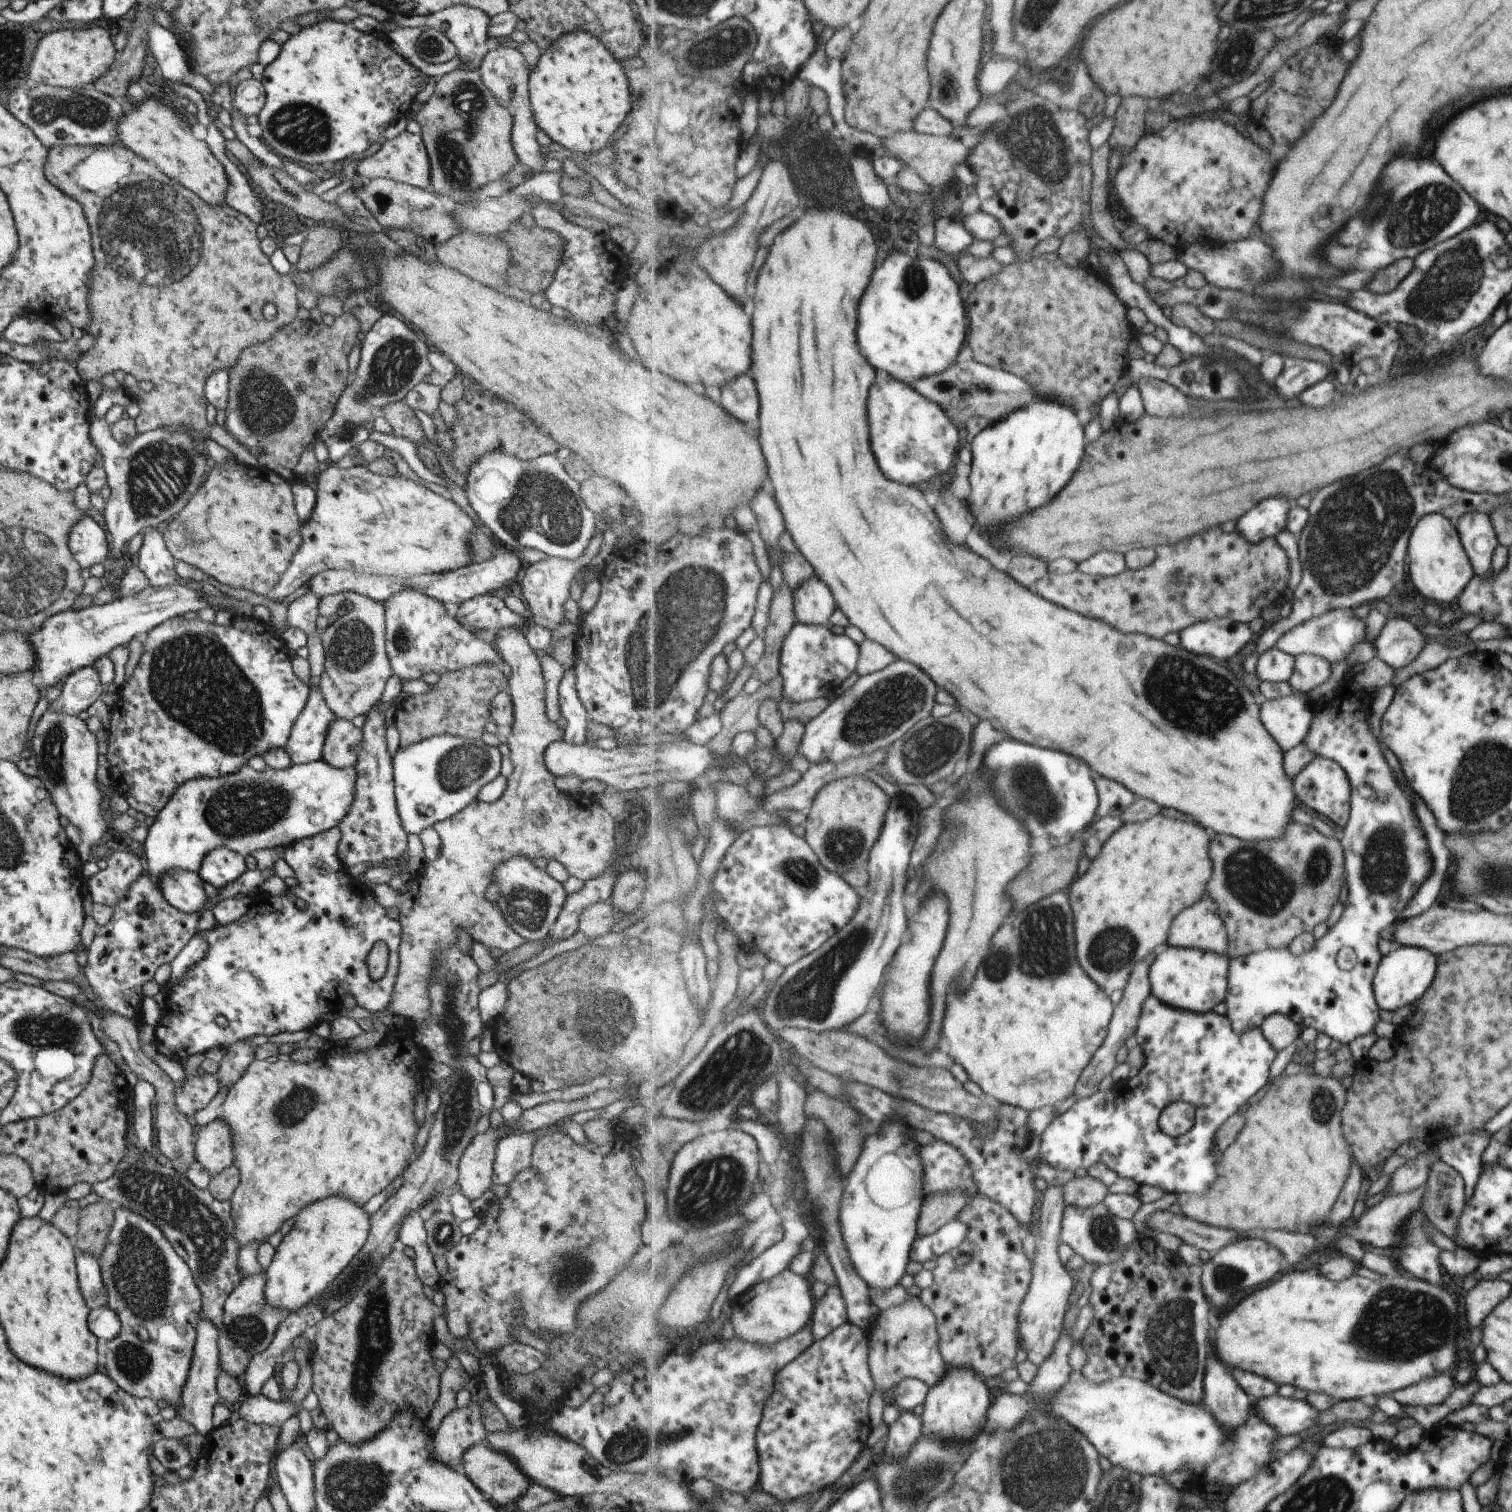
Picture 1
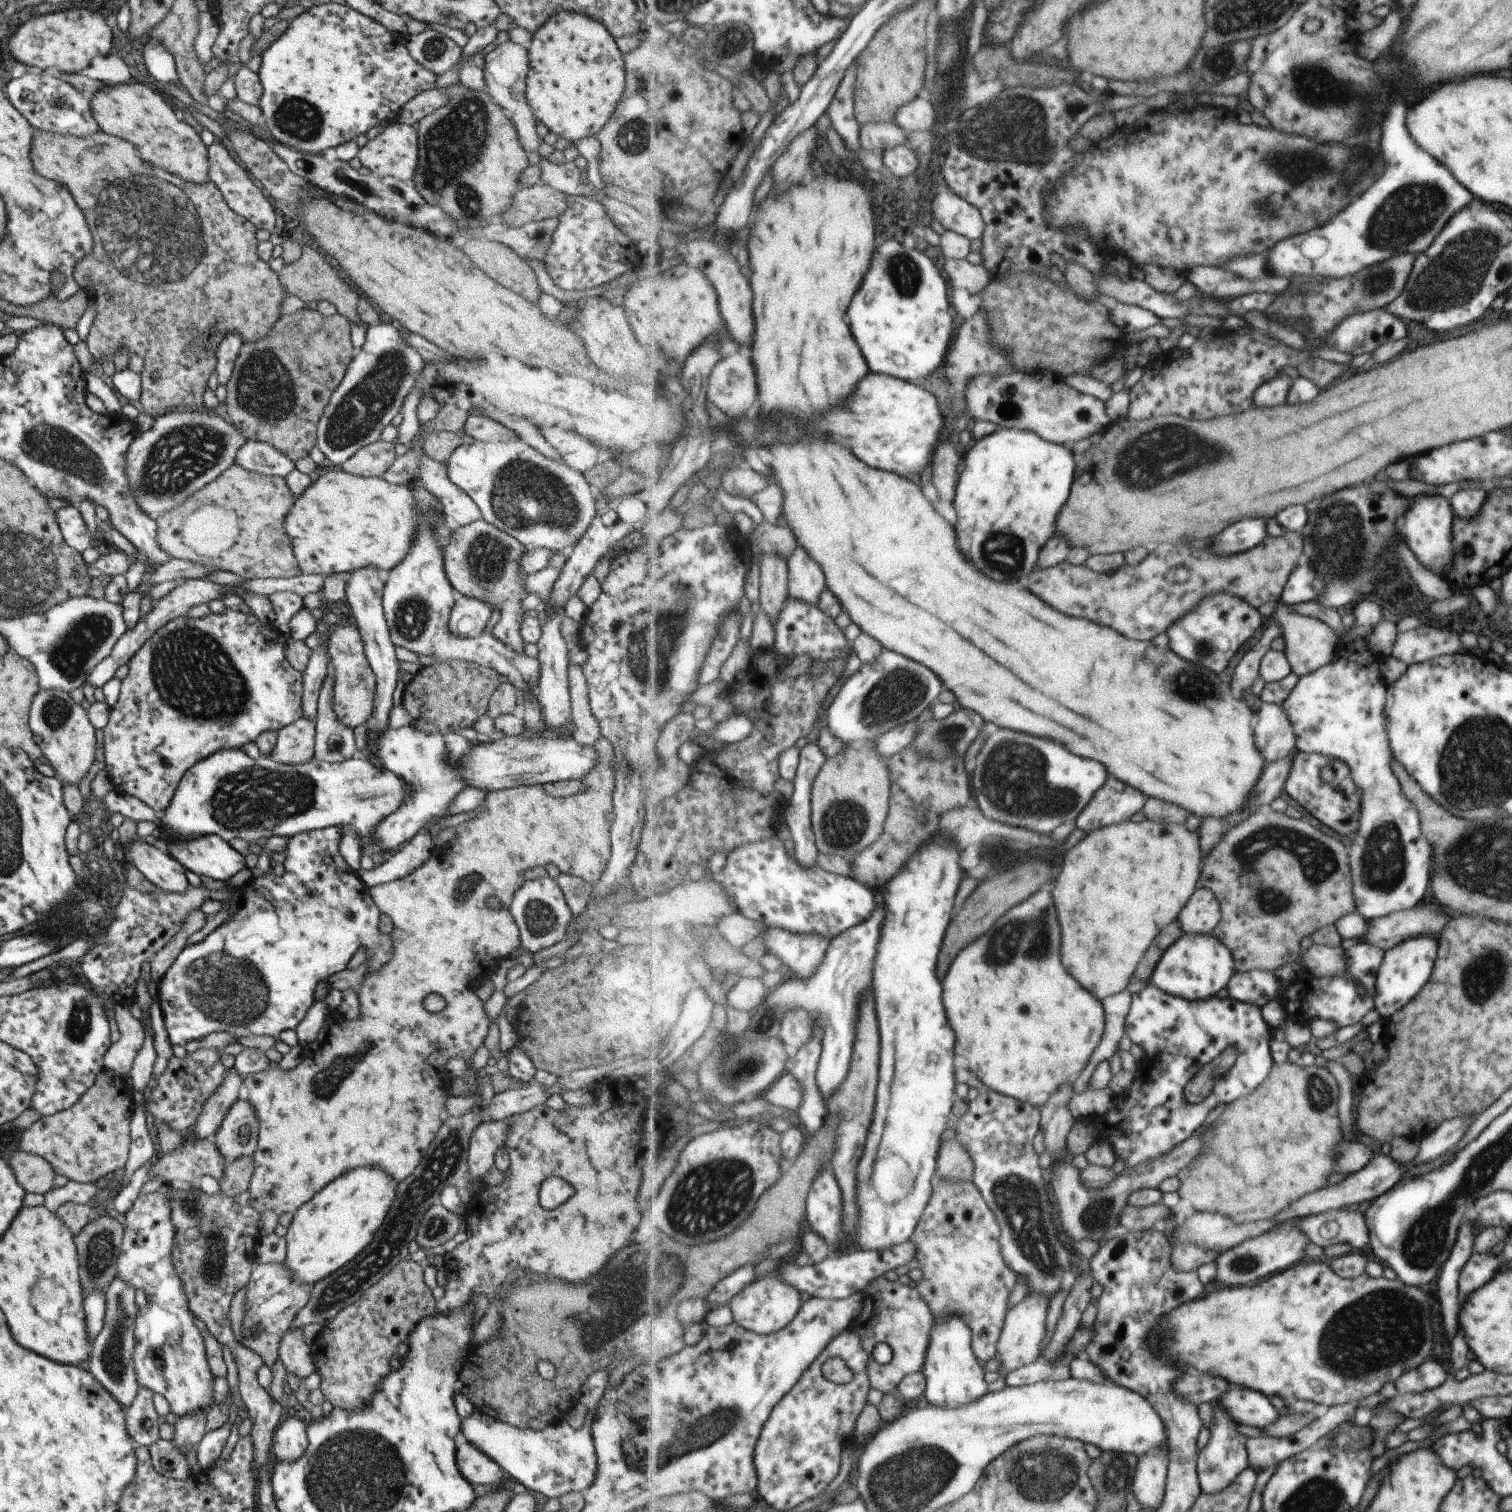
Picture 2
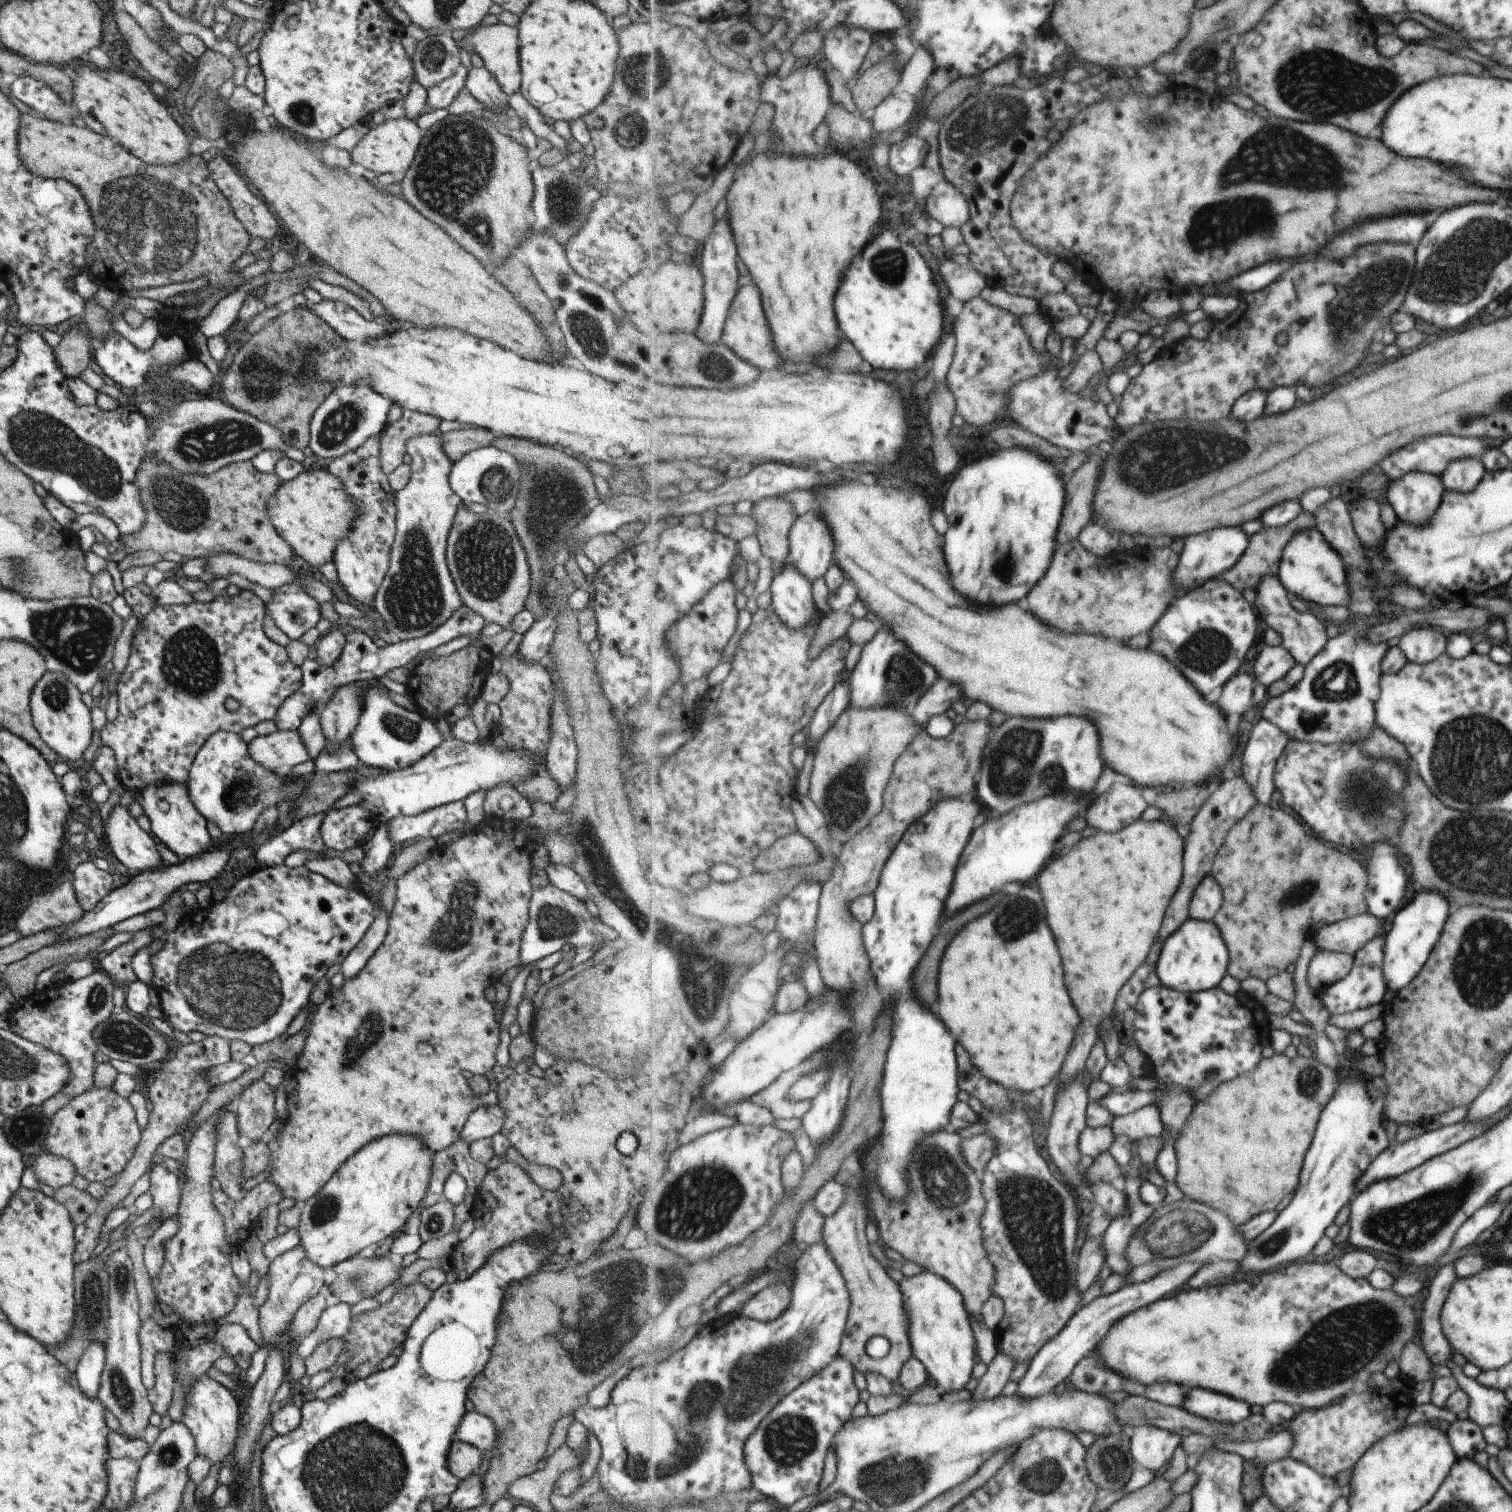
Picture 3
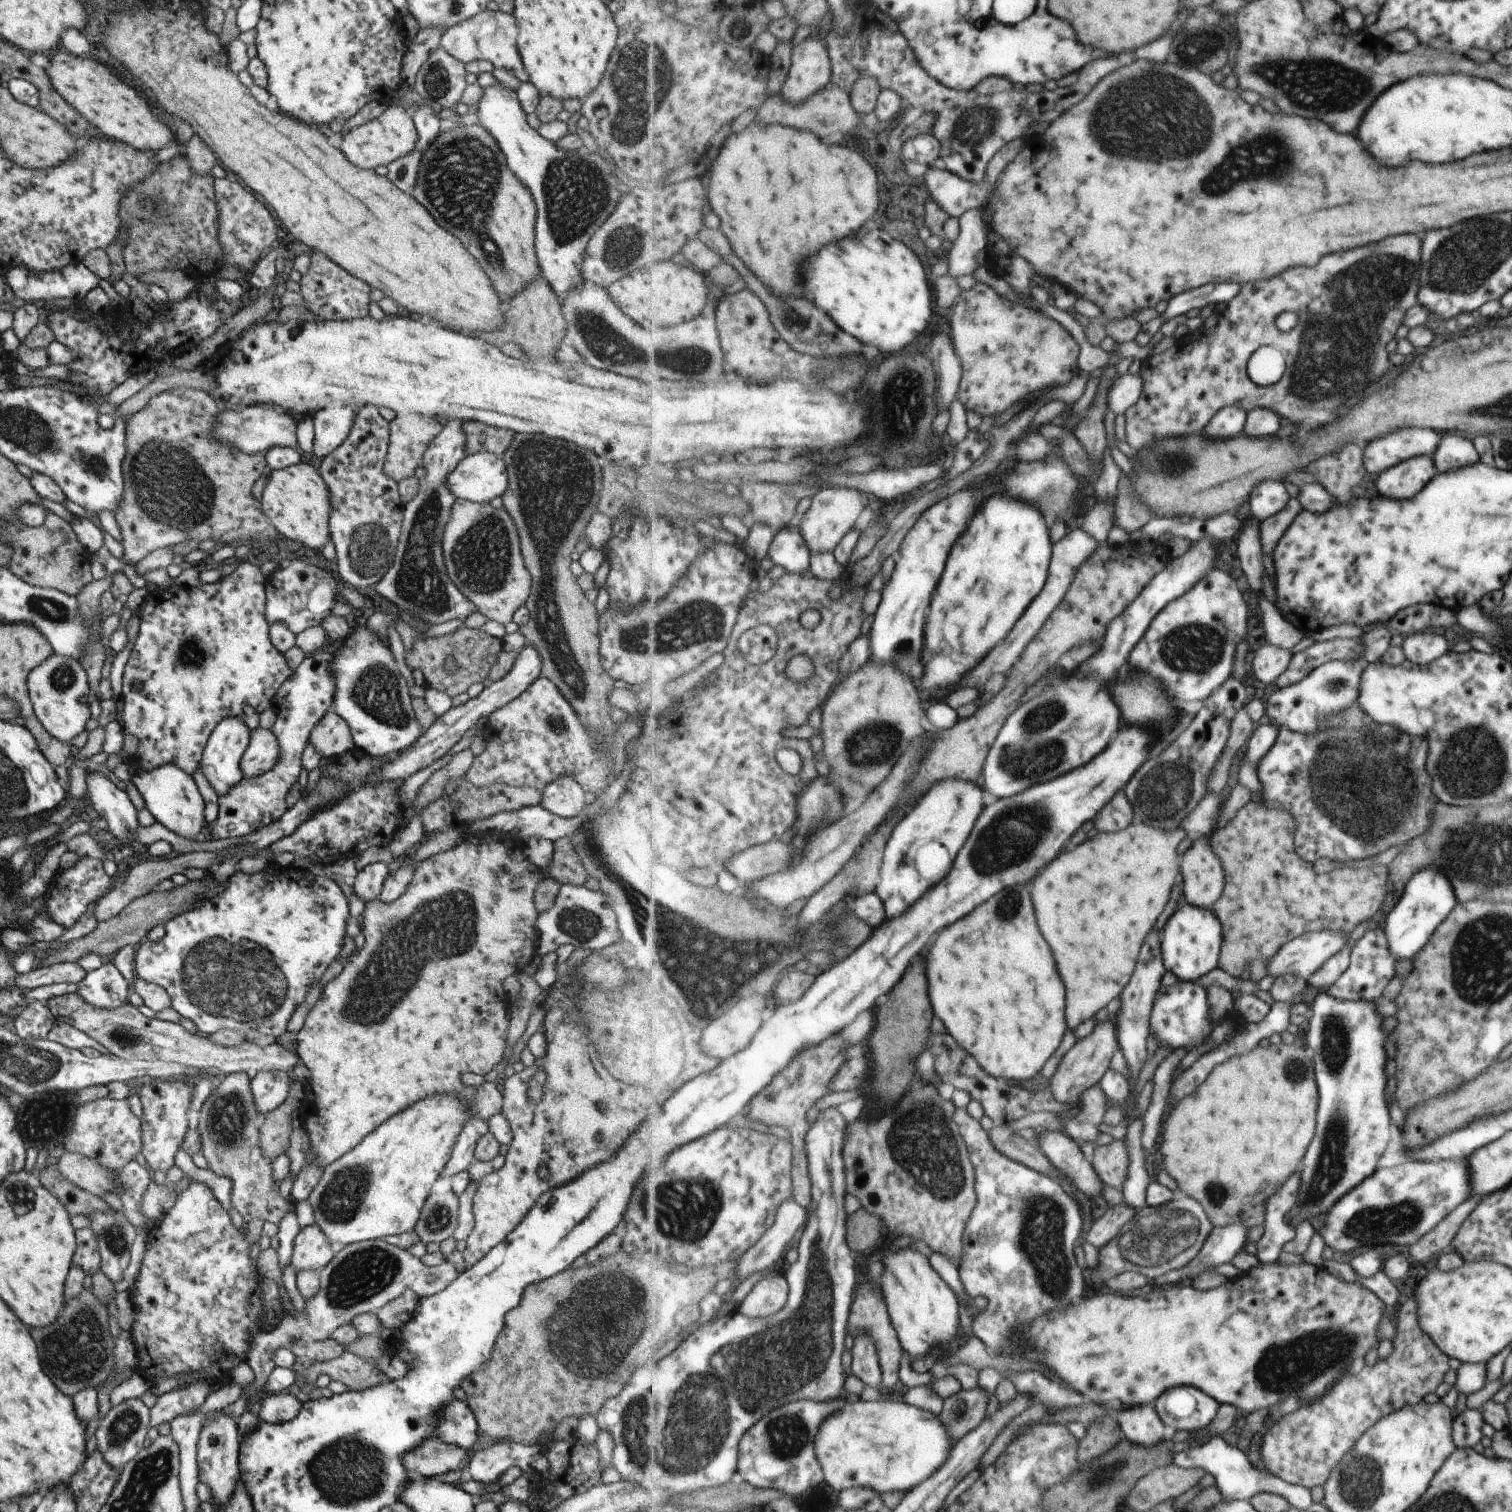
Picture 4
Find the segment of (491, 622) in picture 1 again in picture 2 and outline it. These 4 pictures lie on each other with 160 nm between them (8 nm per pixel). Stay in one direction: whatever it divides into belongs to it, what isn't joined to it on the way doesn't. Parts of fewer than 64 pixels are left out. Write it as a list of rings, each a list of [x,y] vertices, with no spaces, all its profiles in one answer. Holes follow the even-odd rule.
[[[456,595],[450,608],[447,628],[452,637],[473,638],[483,632],[490,612],[490,606],[484,602]]]

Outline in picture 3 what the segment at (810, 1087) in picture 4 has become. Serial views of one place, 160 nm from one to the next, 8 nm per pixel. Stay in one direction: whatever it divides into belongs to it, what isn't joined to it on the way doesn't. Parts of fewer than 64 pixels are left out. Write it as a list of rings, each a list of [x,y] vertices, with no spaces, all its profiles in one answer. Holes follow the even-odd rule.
[[[814,1198],[813,1201],[807,1201],[796,1218],[793,1236],[795,1241],[803,1242],[808,1247],[824,1242],[826,1217],[822,1212],[819,1212]]]

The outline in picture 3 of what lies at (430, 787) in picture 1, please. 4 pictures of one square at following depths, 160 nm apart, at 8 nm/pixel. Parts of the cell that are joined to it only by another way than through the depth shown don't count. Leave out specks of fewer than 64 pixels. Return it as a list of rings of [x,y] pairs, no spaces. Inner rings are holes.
[[[367,685],[362,692],[358,721],[348,740],[361,765],[381,770],[408,767],[442,741],[431,720],[417,711],[409,711],[399,706],[387,693],[376,689],[375,685]],[[377,823],[362,845],[364,855],[360,861],[360,870],[372,879],[379,870],[388,867],[397,852],[387,838],[386,823]]]

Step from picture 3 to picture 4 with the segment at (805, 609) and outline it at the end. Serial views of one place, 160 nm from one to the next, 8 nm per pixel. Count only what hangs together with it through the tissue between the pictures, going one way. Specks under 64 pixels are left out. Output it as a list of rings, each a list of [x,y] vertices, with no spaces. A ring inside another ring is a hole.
[[[798,527],[782,528],[769,545],[767,554],[775,564],[784,566],[789,573],[808,571],[810,546]]]

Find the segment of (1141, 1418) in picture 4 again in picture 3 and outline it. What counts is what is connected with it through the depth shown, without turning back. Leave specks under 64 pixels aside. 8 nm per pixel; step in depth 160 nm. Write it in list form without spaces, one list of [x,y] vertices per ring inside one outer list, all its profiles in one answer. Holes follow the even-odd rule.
[[[1151,1425],[1136,1426],[1130,1435],[1132,1442],[1131,1450],[1134,1460],[1144,1468],[1154,1470],[1155,1475],[1157,1474],[1157,1470],[1161,1470],[1161,1468],[1173,1458],[1177,1446],[1181,1445],[1182,1442],[1182,1437],[1179,1436],[1179,1434]]]

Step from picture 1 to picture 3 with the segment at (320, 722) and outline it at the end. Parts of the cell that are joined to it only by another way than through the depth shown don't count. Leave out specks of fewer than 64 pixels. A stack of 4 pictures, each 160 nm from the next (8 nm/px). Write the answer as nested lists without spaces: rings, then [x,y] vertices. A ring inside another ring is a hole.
[[[277,730],[268,735],[256,735],[246,747],[255,764],[274,771],[281,767],[291,769],[308,760],[301,742],[296,730]]]

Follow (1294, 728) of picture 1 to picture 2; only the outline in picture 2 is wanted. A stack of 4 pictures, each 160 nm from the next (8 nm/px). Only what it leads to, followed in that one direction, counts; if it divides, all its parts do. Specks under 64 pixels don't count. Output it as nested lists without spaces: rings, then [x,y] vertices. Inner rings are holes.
[[[1262,703],[1256,713],[1257,746],[1265,754],[1267,766],[1287,758],[1296,748],[1296,734],[1281,705]]]

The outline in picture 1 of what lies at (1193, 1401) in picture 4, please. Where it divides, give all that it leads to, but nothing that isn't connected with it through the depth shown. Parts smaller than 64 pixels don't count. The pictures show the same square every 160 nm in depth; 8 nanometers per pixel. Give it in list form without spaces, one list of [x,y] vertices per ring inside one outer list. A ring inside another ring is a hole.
[[[1278,1395],[1257,1399],[1256,1414],[1265,1419],[1279,1435],[1289,1436],[1303,1432],[1315,1425],[1319,1420],[1319,1411],[1304,1400],[1283,1398]]]

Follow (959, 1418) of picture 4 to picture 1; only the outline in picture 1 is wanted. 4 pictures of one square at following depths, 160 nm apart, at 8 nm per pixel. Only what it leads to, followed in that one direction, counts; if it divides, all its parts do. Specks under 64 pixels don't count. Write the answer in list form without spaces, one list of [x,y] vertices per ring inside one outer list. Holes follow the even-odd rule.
[[[1052,1184],[1046,1187],[1044,1199],[1040,1207],[1040,1228],[1037,1236],[1034,1276],[1030,1284],[1030,1292],[1022,1302],[1021,1313],[1018,1316],[1018,1333],[1021,1335],[1021,1349],[1026,1351],[1027,1360],[1041,1366],[1054,1351],[1058,1336],[1063,1330],[1068,1313],[1069,1298],[1073,1292],[1073,1280],[1069,1271],[1063,1268],[1059,1258],[1059,1244],[1062,1220],[1066,1207],[1064,1186]]]

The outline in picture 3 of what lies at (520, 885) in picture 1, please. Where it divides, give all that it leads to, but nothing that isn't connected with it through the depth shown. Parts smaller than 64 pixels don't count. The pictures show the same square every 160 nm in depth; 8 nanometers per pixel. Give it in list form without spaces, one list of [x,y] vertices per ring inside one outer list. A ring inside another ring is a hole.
[[[551,884],[531,890],[529,902],[528,919],[523,934],[520,936],[518,965],[539,960],[552,952],[559,951],[563,944],[571,944],[575,950],[573,964],[576,967],[591,958],[595,950],[604,943],[611,944],[617,941],[615,931],[601,923],[597,917],[591,917],[578,898],[572,897],[572,894],[555,888]]]

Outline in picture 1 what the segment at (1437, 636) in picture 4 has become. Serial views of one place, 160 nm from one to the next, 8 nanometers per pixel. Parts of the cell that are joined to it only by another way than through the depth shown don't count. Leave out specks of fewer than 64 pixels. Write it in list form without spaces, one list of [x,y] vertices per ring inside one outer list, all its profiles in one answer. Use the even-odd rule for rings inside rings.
[[[1387,619],[1379,636],[1374,640],[1375,661],[1383,662],[1386,669],[1407,666],[1427,643],[1424,635],[1406,619]]]

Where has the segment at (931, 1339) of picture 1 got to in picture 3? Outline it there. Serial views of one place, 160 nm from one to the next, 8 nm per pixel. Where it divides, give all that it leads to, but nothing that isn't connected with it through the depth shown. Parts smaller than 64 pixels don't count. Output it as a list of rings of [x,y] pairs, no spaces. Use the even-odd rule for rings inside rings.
[[[847,1190],[846,1203],[836,1213],[826,1217],[824,1226],[824,1242],[846,1278],[852,1298],[846,1334],[842,1338],[839,1356],[850,1360],[855,1370],[864,1376],[866,1372],[873,1371],[895,1382],[899,1380],[905,1363],[911,1357],[915,1357],[910,1341],[910,1319],[906,1313],[905,1295],[899,1290],[899,1283],[887,1274],[885,1267],[879,1264],[879,1260],[873,1256],[869,1248],[867,1216],[870,1222],[874,1220],[867,1198],[864,1197],[861,1202],[855,1190]],[[875,1335],[885,1337],[890,1344],[889,1352],[882,1358],[871,1357],[867,1354],[867,1342]]]

